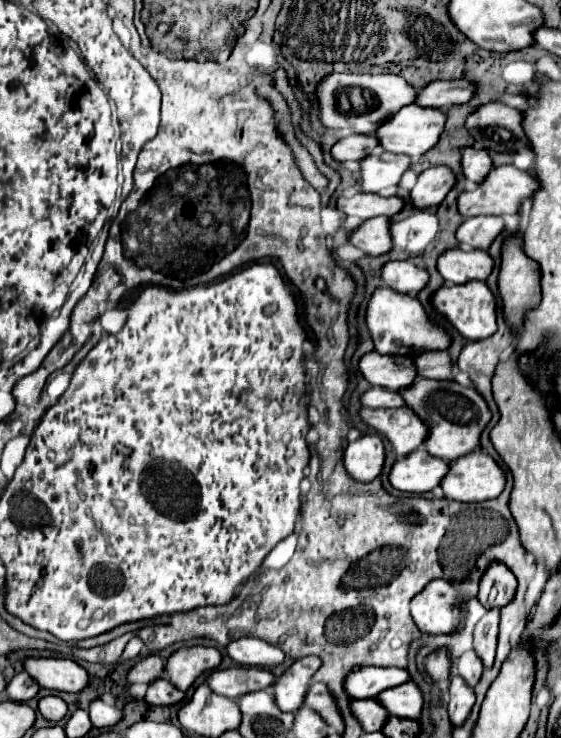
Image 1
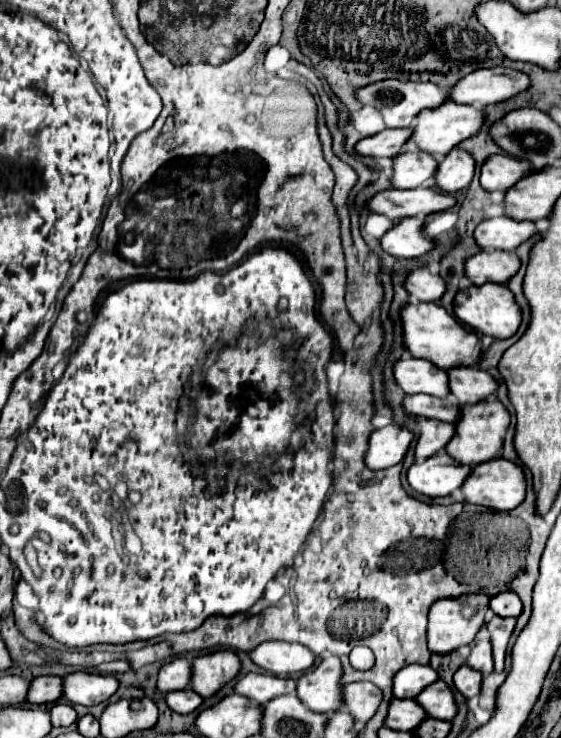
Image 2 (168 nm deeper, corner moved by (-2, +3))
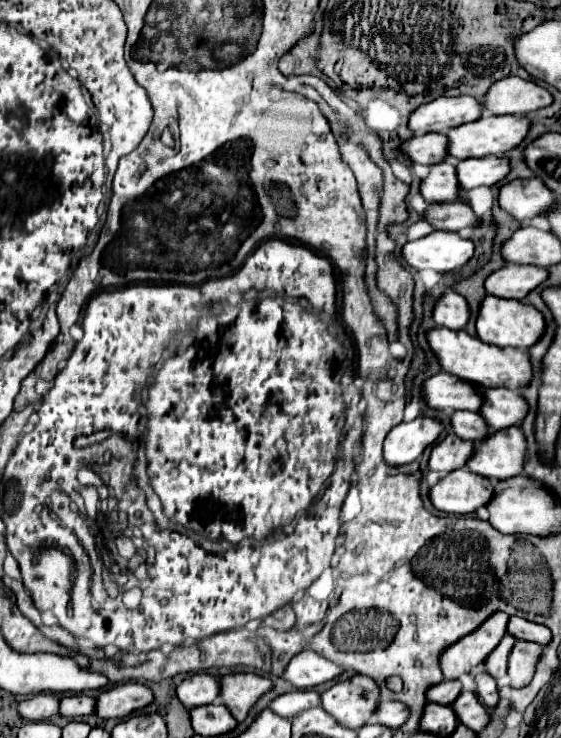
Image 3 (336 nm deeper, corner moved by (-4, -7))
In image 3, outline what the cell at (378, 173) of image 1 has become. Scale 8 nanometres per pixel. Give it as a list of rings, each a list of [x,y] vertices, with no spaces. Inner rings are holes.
[[[441,161],[437,165],[431,165],[431,173],[421,183],[421,195],[429,203],[447,203],[457,201],[461,195],[459,179],[455,165],[451,161]]]

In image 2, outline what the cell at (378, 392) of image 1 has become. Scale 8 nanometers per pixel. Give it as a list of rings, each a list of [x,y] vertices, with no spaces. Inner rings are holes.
[[[405,395],[403,407],[411,415],[449,421],[449,423],[455,423],[459,415],[459,405],[449,405],[433,395]]]

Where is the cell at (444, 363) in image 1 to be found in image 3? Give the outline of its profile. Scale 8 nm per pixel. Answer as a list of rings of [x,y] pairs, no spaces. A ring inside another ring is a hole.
[[[485,389],[485,399],[479,415],[485,417],[493,433],[499,433],[507,427],[519,427],[527,411],[529,411],[529,405],[519,391]]]

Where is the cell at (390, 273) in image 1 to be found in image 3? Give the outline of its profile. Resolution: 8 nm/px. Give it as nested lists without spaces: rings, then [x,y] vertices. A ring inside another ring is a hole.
[[[449,289],[441,301],[435,305],[433,319],[437,327],[447,327],[451,331],[461,331],[467,327],[471,313],[469,313],[469,303],[461,295],[457,295],[453,289]]]

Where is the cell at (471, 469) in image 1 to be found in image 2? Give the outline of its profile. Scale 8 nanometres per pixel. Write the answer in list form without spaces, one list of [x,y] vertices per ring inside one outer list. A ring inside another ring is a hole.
[[[495,457],[473,467],[473,473],[461,485],[467,503],[483,505],[495,511],[515,509],[525,497],[525,473],[519,465]]]

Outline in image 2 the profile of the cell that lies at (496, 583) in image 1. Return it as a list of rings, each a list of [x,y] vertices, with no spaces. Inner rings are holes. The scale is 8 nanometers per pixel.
[[[503,591],[495,597],[491,597],[489,601],[489,607],[493,613],[501,615],[501,617],[517,617],[523,609],[521,605],[521,599],[513,593],[513,591]]]

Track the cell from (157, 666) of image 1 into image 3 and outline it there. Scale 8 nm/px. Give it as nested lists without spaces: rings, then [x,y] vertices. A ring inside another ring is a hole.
[[[195,673],[187,679],[181,681],[177,687],[177,697],[185,707],[201,707],[201,705],[211,705],[219,697],[221,683],[217,677],[209,673]]]

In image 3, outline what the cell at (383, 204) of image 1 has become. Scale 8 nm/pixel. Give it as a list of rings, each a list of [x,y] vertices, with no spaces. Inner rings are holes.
[[[463,201],[453,203],[435,203],[425,211],[425,219],[443,231],[463,231],[481,225],[481,219],[475,215],[471,205]]]

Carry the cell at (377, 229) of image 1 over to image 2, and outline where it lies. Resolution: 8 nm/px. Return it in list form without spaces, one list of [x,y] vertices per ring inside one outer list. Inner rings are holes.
[[[407,217],[401,219],[393,229],[389,229],[381,239],[381,249],[393,257],[419,257],[427,253],[433,243],[421,235],[423,231],[423,219]]]

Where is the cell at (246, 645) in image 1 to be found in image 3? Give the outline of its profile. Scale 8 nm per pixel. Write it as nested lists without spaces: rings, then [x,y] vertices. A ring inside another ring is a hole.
[[[303,651],[291,659],[283,679],[287,679],[297,689],[311,689],[325,681],[337,679],[343,671],[345,669],[341,665],[335,665],[313,651]]]

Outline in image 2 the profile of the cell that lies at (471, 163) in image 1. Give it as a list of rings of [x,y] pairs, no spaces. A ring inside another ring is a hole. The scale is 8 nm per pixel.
[[[493,155],[481,167],[481,185],[487,191],[507,191],[513,187],[527,171],[531,171],[529,161],[513,159],[511,155]]]

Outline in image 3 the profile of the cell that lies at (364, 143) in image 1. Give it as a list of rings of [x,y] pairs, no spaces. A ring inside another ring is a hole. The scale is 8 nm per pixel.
[[[439,133],[417,135],[401,145],[401,153],[405,153],[413,163],[435,165],[447,159],[447,135]]]

